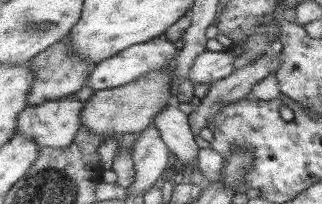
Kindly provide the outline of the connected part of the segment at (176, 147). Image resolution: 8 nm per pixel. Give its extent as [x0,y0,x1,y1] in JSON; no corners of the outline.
[154,103,201,166]

